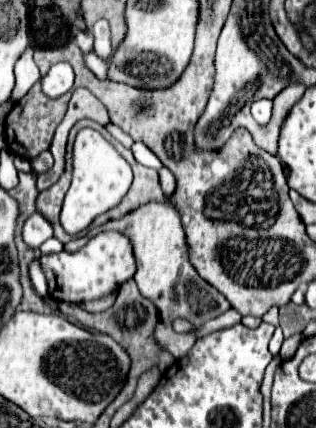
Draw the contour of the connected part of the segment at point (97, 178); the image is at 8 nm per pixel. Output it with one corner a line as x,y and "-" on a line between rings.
80,129
72,149
72,185
64,197
60,225
66,233
78,235
90,227
90,223
102,213
114,209
132,185
132,169
120,157
120,153
94,129

